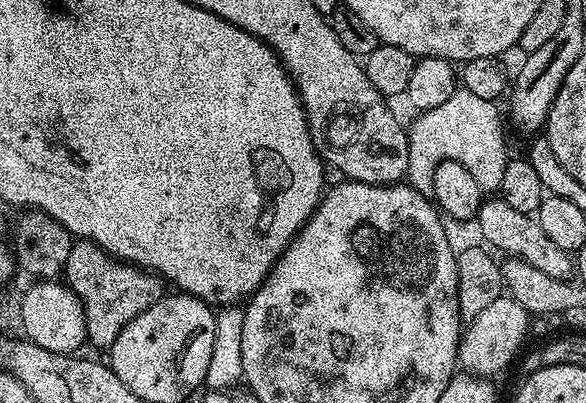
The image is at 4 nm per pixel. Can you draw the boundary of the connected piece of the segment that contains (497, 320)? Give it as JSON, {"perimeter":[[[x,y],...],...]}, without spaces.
{"perimeter":[[[509,295],[489,303],[489,307],[485,307],[485,311],[481,311],[481,315],[477,315],[477,319],[473,319],[462,330],[458,368],[476,377],[494,378],[494,373],[501,372],[511,360],[512,364],[520,356],[524,348],[523,340],[527,337],[527,321],[529,314],[525,307],[521,307],[521,303],[514,301]]]}

